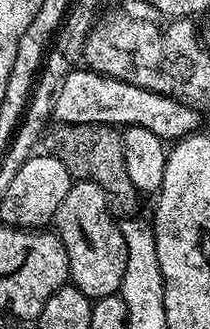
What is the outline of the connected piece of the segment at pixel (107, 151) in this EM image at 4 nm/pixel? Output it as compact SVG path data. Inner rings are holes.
M105 123L52 125L44 135L43 150L62 161L73 180L96 183L102 188L117 216L132 217L137 214L141 196L134 185L130 185L130 176L126 174L126 157L122 157L122 134L117 128L107 127Z

